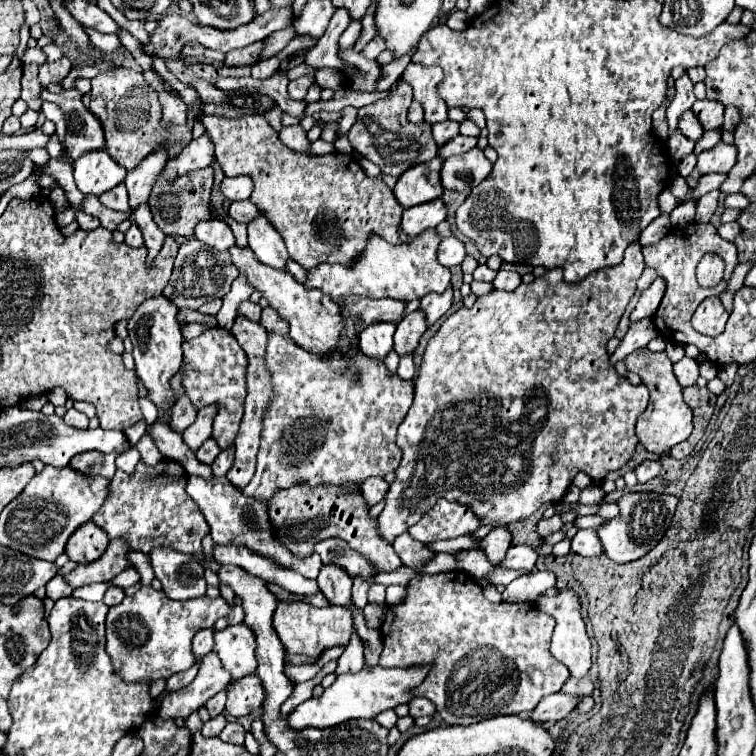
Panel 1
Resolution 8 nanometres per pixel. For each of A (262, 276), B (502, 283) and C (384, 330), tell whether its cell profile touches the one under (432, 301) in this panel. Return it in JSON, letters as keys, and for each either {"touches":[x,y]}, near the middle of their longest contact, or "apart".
{"A":"apart","B":"apart","C":"apart"}

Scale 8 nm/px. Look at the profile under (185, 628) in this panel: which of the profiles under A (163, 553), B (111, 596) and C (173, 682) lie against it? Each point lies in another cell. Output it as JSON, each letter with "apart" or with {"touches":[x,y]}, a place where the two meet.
{"A":{"touches":[180,600]},"B":{"touches":[118,603]},"C":{"touches":[181,670]}}

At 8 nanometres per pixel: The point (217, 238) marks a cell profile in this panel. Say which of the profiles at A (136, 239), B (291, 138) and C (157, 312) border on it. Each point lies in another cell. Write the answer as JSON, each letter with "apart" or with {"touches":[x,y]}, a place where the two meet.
{"A":"apart","B":"apart","C":"apart"}

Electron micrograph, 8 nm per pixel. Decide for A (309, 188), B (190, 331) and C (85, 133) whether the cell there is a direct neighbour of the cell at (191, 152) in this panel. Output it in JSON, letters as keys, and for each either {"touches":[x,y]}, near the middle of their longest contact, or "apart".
{"A":{"touches":[212,142]},"B":"apart","C":"apart"}

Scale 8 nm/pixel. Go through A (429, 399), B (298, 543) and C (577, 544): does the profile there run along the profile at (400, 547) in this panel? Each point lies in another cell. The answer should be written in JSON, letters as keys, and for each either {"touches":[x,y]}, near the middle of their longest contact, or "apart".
{"A":{"touches":[398,536]},"B":{"touches":[397,554]},"C":"apart"}

